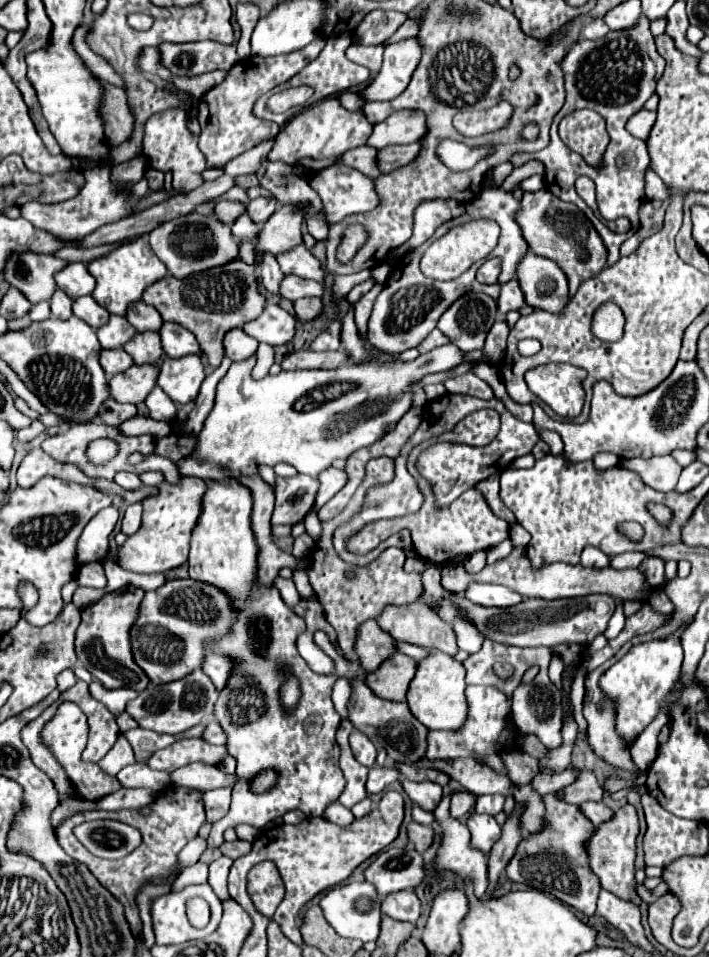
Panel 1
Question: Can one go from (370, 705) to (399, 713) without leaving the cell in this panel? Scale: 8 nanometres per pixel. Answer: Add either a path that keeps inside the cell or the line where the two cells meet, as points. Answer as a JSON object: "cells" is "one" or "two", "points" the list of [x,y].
{"cells":"one","points":[[383,713]]}

